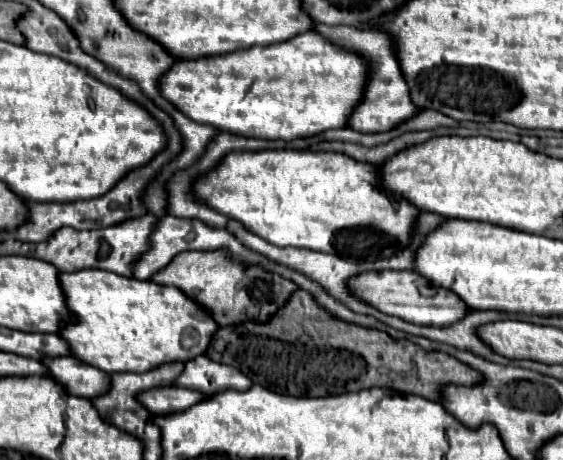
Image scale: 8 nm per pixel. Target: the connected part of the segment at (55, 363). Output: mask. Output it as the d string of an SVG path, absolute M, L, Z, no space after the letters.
M48 357L42 361L50 377L60 383L70 395L96 397L108 389L108 373L90 367L74 357Z

